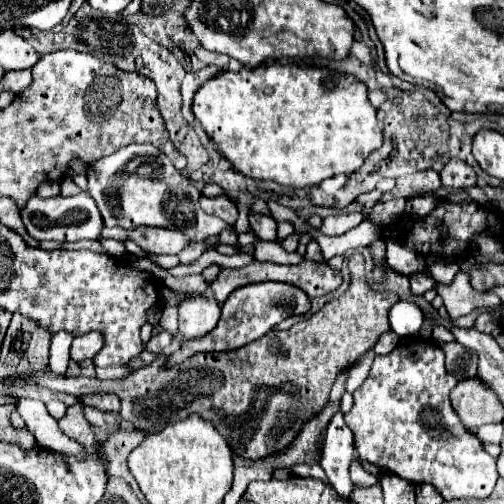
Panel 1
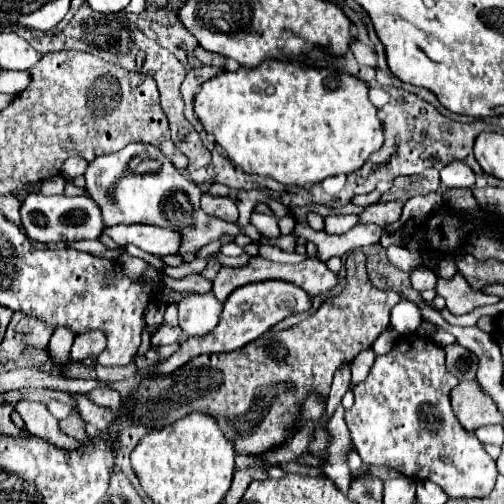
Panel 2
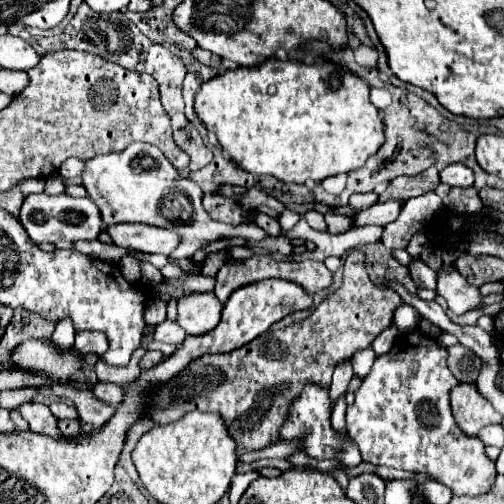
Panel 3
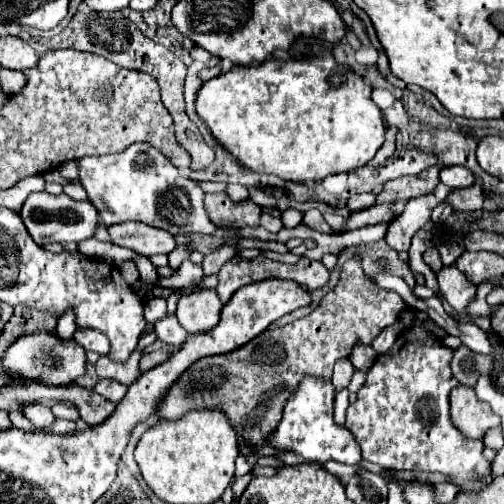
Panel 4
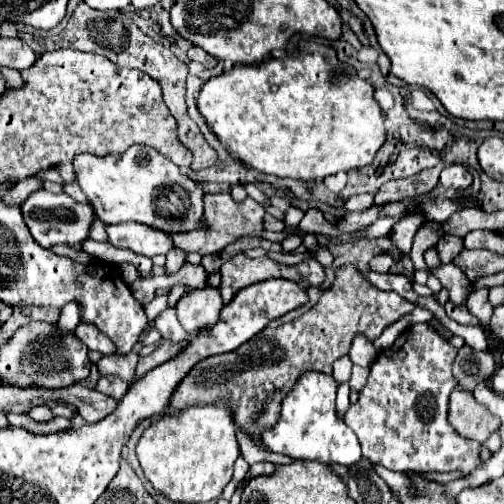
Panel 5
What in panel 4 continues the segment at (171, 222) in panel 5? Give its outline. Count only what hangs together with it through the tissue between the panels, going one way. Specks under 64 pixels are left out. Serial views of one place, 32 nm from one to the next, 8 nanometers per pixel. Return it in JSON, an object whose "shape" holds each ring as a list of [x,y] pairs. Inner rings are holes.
{"shape":[[[138,142],[120,154],[82,158],[80,184],[100,212],[100,222],[106,226],[134,220],[182,236],[214,236],[218,232],[218,226],[210,222],[202,206],[202,188],[194,180],[184,178],[180,170],[150,144]]]}

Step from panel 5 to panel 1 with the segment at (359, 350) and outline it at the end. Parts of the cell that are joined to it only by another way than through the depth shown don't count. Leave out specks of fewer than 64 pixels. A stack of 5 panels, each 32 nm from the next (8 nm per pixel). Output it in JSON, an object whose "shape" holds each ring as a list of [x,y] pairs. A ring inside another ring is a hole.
{"shape":[[[366,352],[364,356],[360,356],[360,362],[354,364],[350,370],[348,370],[348,380],[346,380],[346,392],[354,392],[362,380],[368,376],[368,368],[372,366],[372,360],[374,360],[374,352]]]}

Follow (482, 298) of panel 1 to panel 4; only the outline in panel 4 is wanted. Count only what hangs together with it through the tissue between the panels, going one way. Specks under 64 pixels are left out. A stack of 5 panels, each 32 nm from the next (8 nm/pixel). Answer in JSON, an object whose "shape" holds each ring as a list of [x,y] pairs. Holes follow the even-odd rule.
{"shape":[[[444,266],[438,272],[440,278],[440,294],[456,312],[464,312],[468,304],[476,298],[476,286],[464,280],[464,274],[454,266]]]}

